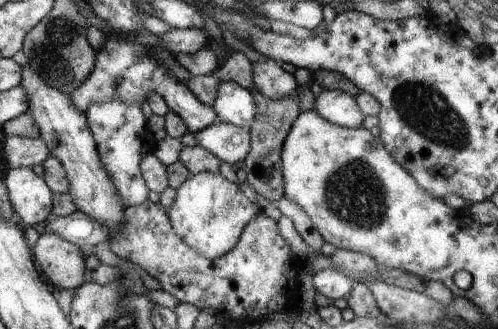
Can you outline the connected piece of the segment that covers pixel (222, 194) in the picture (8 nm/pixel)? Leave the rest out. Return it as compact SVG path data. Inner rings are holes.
M209 171L189 177L177 189L177 196L167 209L178 235L207 259L226 255L238 243L246 224L257 215L257 206L247 200L237 183Z

